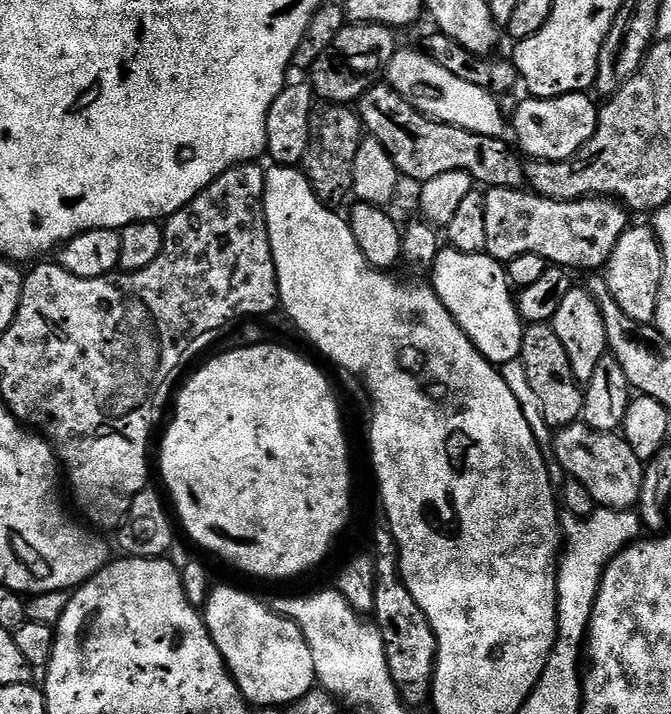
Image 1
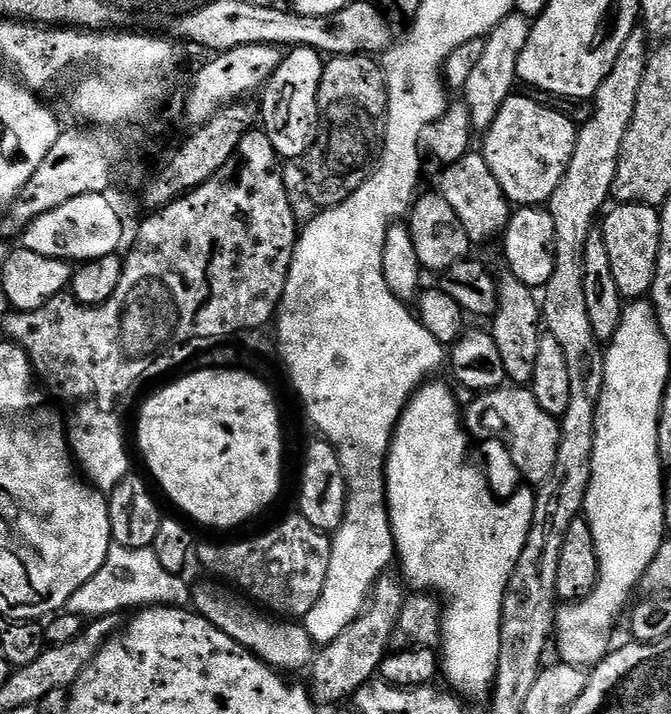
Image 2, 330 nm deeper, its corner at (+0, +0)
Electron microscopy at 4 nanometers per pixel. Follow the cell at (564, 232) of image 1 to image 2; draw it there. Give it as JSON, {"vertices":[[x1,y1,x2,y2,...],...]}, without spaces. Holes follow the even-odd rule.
{"vertices":[[476,150,467,152,457,164,447,165,441,172,444,173,440,176,439,194,442,198,446,198,446,202,450,202,450,207,454,210,454,214,458,214,469,241,473,245,488,244,495,236,496,239,503,237,504,231,508,228,508,219,512,217,514,208,513,205,508,203,502,186,498,186,498,178,494,178,493,172,490,171,490,166,486,166,486,158,483,154]]}

